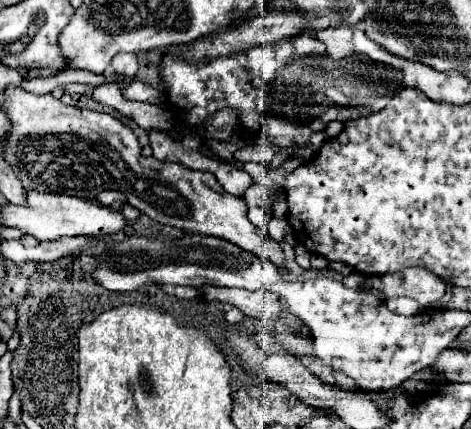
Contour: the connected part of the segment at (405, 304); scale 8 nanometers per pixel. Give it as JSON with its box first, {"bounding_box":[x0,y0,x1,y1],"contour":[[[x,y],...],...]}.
{"bounding_box":[386,298,418,316],"contour":[[[388,298],[386,300],[388,310],[392,310],[396,314],[404,314],[404,316],[414,314],[414,304],[418,304],[418,302],[414,302],[412,298]]]}

